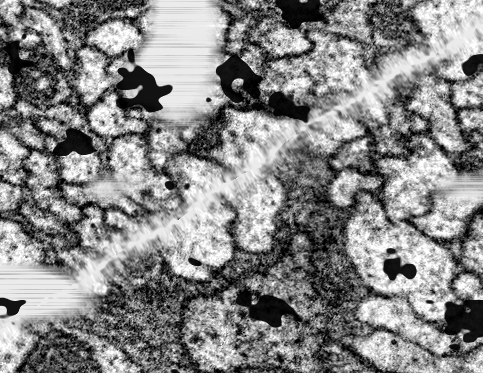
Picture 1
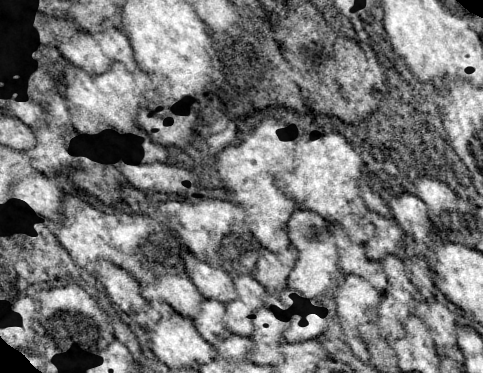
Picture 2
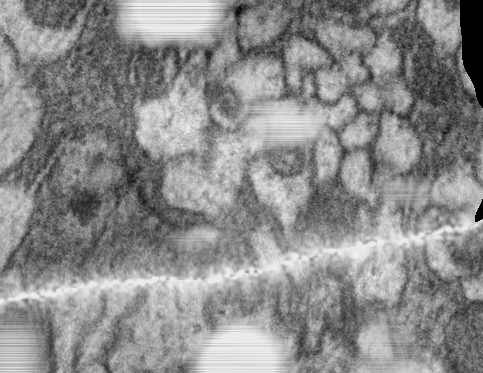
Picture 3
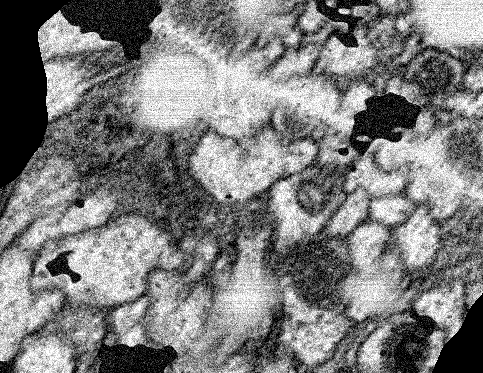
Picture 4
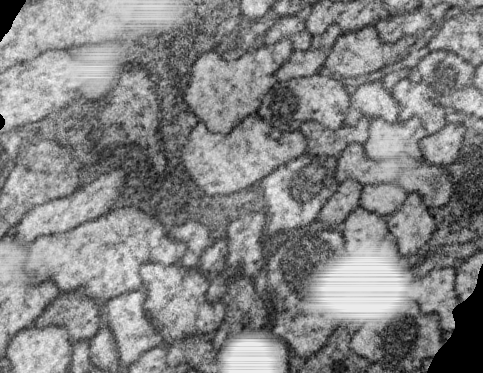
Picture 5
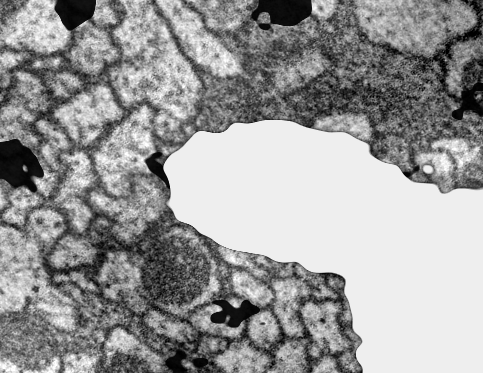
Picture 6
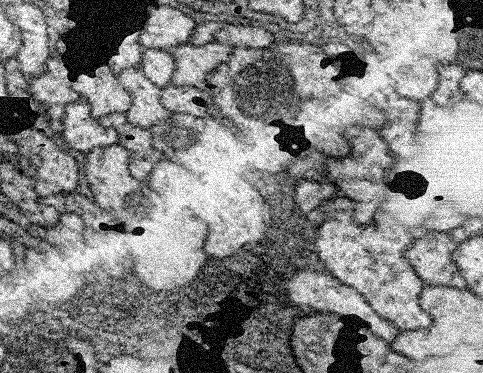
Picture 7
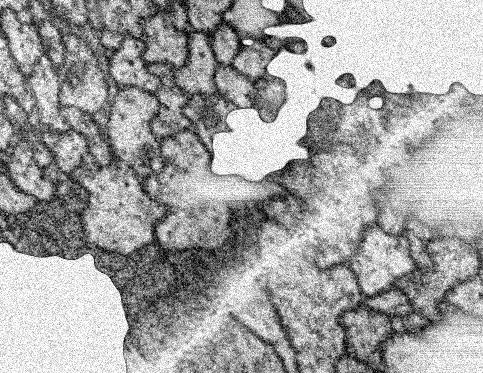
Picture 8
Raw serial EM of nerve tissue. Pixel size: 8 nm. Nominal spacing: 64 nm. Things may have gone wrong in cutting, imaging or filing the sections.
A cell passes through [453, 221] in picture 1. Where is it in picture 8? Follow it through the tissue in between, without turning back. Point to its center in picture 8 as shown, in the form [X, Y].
[382, 258]

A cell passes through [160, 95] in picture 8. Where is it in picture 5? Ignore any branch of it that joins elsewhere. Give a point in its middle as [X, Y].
[321, 141]

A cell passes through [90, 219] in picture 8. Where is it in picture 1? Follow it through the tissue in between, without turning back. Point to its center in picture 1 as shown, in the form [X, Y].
[193, 236]

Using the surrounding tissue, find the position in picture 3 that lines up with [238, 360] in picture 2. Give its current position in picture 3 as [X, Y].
[376, 91]

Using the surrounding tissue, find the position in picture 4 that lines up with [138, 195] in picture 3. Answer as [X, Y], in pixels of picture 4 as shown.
[168, 147]

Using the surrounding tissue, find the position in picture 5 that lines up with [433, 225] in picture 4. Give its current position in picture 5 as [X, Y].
[424, 216]

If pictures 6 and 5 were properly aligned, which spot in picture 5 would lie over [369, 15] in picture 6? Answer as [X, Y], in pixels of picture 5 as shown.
[99, 27]

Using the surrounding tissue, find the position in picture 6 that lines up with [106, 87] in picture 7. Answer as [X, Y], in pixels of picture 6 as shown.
[323, 330]

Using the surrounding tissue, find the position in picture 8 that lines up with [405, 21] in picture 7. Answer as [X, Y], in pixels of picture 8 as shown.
[481, 103]

